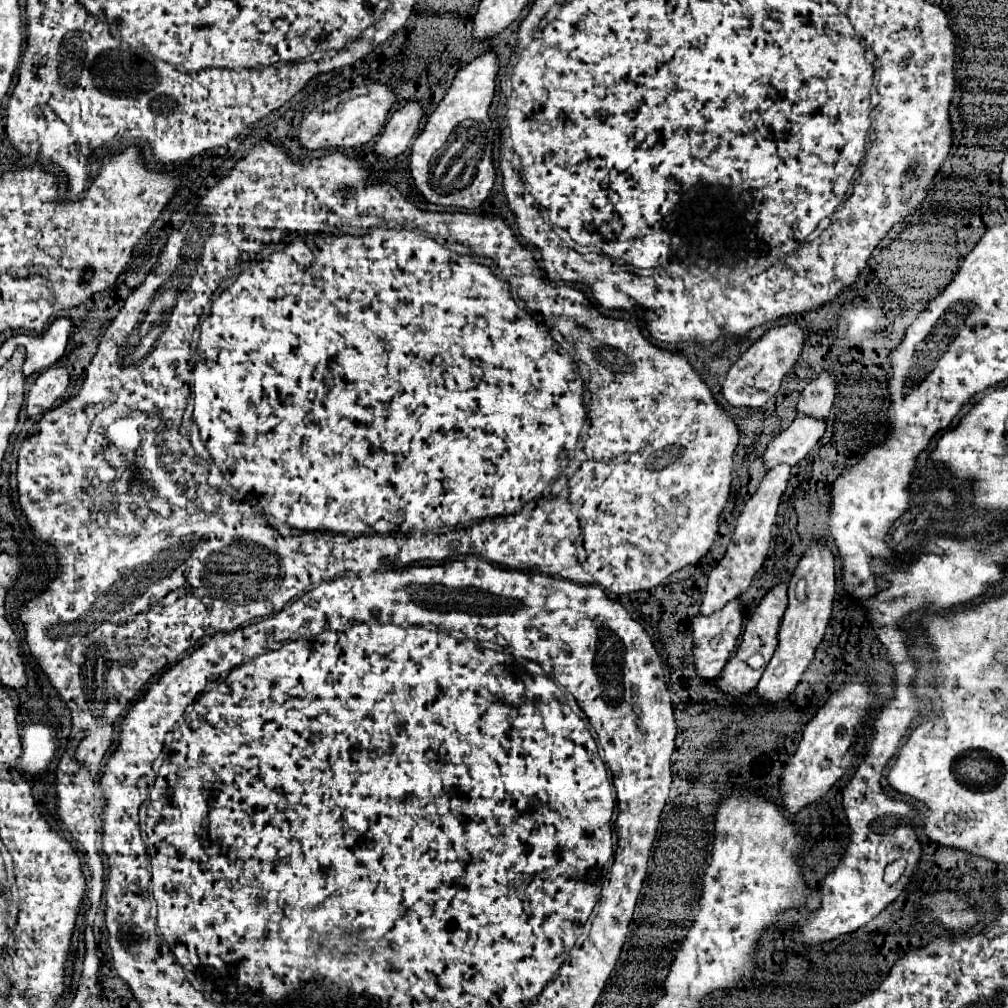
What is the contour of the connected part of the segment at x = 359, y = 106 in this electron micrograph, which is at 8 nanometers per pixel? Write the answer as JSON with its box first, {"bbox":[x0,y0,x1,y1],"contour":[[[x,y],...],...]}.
{"bbox":[298,82,396,150],"contour":[[[380,82],[352,88],[338,96],[332,96],[326,102],[322,102],[320,106],[316,106],[302,120],[298,142],[300,142],[300,146],[304,146],[308,150],[324,150],[324,148],[356,150],[380,134],[394,100],[396,100],[394,92],[386,84],[380,84]]]}

